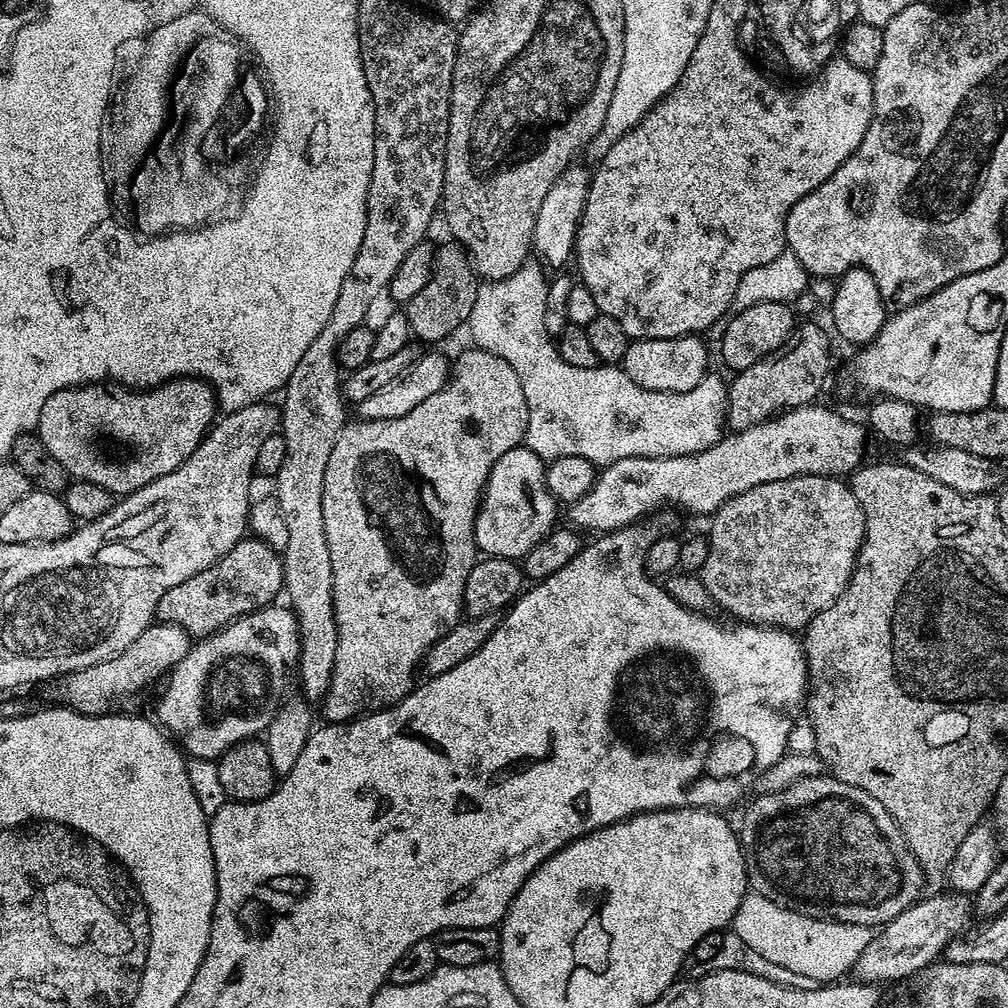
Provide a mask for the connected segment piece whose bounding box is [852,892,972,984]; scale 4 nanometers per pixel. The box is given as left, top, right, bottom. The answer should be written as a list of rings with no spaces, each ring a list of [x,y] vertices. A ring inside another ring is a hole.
[[[947,893],[923,897],[883,925],[881,933],[875,933],[859,955],[852,971],[853,977],[859,983],[882,984],[882,981],[892,982],[917,975],[935,963],[949,940],[959,937],[967,929],[965,926],[969,918],[972,918],[971,899],[963,893]]]

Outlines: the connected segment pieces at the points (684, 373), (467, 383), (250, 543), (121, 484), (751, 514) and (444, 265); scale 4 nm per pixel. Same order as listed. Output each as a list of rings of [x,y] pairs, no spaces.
[[[699,335],[678,338],[650,338],[631,341],[624,355],[622,367],[638,386],[651,392],[685,392],[694,390],[704,376],[709,375],[708,348]]]
[[[468,346],[468,349],[466,349],[457,360],[454,360],[454,367],[451,369],[447,384],[434,394],[430,394],[430,398],[426,398],[426,402],[418,402],[418,406],[414,406],[414,410],[402,414],[402,418],[390,418],[389,420],[366,420],[360,418],[357,419],[357,421],[357,424],[352,424],[352,422],[345,423],[344,427],[340,429],[340,433],[337,434],[336,441],[334,442],[334,450],[330,450],[330,460],[326,462],[326,476],[322,482],[322,526],[326,530],[326,542],[330,546],[332,605],[336,611],[336,653],[334,654],[334,670],[332,671],[332,681],[328,687],[328,692],[324,695],[322,701],[325,716],[323,719],[330,724],[347,724],[350,720],[367,716],[374,712],[382,712],[385,708],[391,708],[399,704],[400,701],[412,691],[414,687],[412,675],[415,674],[416,668],[418,672],[418,669],[421,667],[424,655],[428,652],[428,647],[434,642],[438,642],[438,638],[445,636],[455,624],[460,623],[464,610],[466,574],[470,574],[470,570],[476,565],[478,559],[478,549],[476,539],[474,538],[476,509],[480,506],[480,497],[483,493],[484,485],[488,483],[488,475],[494,466],[494,462],[498,462],[498,458],[502,458],[502,454],[506,454],[506,450],[521,447],[524,439],[524,431],[528,429],[528,407],[526,406],[526,394],[522,394],[522,382],[518,382],[518,374],[514,374],[514,366],[510,366],[510,362],[498,358],[498,354],[490,354],[485,348]]]
[[[245,538],[206,570],[170,586],[158,598],[155,619],[161,624],[176,624],[193,638],[207,638],[225,628],[238,616],[247,616],[260,608],[267,608],[284,587],[284,562],[281,553],[266,541]]]
[[[177,378],[147,390],[125,388],[115,382],[97,382],[82,384],[78,388],[63,388],[50,394],[40,411],[38,435],[46,450],[62,464],[69,477],[96,483],[123,498],[178,470],[178,466],[194,454],[206,431],[206,423],[200,416],[205,416],[208,422],[215,421],[218,416],[215,391],[211,384],[203,380]]]
[[[795,476],[794,478],[782,478],[774,482],[766,482],[760,486],[754,486],[730,499],[720,507],[711,517],[712,529],[706,532],[708,553],[705,564],[698,571],[698,577],[705,584],[706,590],[713,595],[719,607],[730,615],[736,616],[737,621],[746,624],[759,624],[765,628],[782,628],[785,630],[803,630],[819,612],[826,610],[836,601],[848,580],[852,576],[852,569],[856,566],[856,558],[860,554],[860,547],[864,544],[864,511],[854,498],[851,487],[843,479],[834,476]]]
[[[447,242],[436,252],[436,269],[432,277],[412,296],[412,301],[406,307],[406,315],[411,335],[417,340],[425,340],[428,346],[436,346],[439,340],[444,340],[455,328],[469,323],[474,298],[478,287],[478,276],[472,267],[471,259],[461,245]]]

